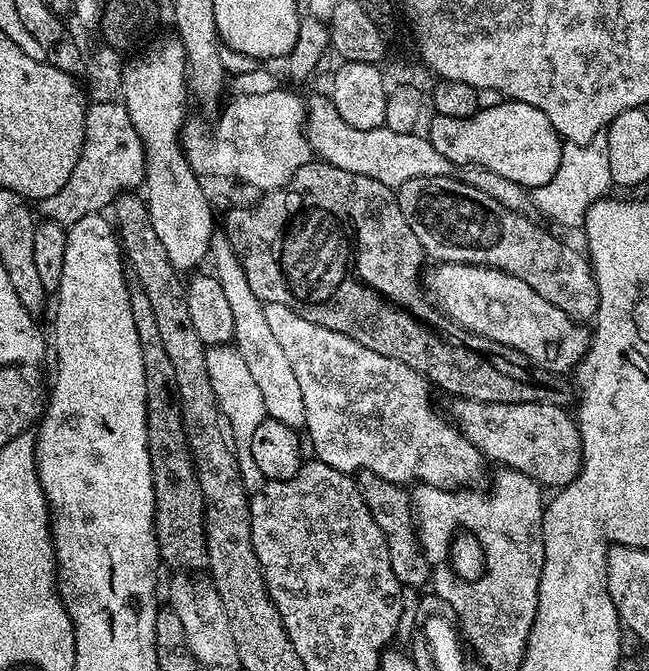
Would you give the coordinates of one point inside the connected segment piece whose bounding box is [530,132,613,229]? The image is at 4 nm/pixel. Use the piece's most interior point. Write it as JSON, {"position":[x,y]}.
{"position":[583,176]}

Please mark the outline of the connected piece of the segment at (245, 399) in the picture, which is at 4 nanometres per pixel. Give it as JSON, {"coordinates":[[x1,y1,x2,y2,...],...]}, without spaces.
{"coordinates":[[212,346,207,349,207,353,210,386,220,404,220,415,230,425,230,436,236,443,234,451,240,466,240,477,244,480,245,488,249,490,259,489,260,485,265,483,265,478,258,470,258,466,254,466,254,458,247,445,254,434,254,430,258,430,258,426,268,415,266,406,262,402,262,393,258,391,254,377,250,375,246,362,242,362,242,358,235,347]]}

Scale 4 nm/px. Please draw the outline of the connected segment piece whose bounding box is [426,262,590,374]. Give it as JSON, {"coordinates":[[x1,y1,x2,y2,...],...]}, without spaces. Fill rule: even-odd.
{"coordinates":[[445,264,435,265,436,269,426,276,426,292,436,299,436,304,444,308,444,312,456,324,461,324,463,331,475,334,485,341,501,344,512,348,518,355,524,357,529,365,549,374,571,373,588,351,590,332,583,323,571,320,558,306,546,302,538,290,530,290,522,278,514,278,514,274,506,274,497,268,481,264]]}

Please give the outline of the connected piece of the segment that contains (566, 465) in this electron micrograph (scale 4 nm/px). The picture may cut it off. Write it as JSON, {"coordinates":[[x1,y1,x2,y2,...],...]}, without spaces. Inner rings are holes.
{"coordinates":[[453,399,453,425,480,451,481,457,521,472,545,489,559,490,580,475,580,429,558,404,487,404],[548,487,548,488,547,488]]}

